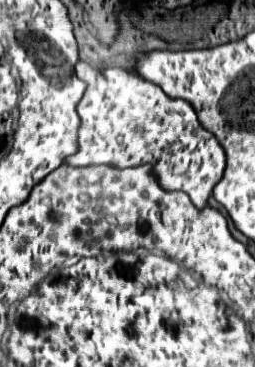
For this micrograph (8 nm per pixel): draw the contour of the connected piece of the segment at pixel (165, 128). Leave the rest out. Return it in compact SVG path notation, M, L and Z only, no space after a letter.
M79 61L77 65L77 75L83 77L87 83L85 95L77 105L77 113L81 117L81 127L79 127L79 151L65 161L73 167L81 165L115 165L115 167L137 167L151 163L153 171L159 177L159 183L167 191L185 191L195 207L205 207L207 199L219 181L223 177L225 169L225 153L219 141L215 137L199 127L197 115L191 109L191 105L183 99L171 99L159 89L157 85L121 69L117 71L117 79L101 77L103 71Z

